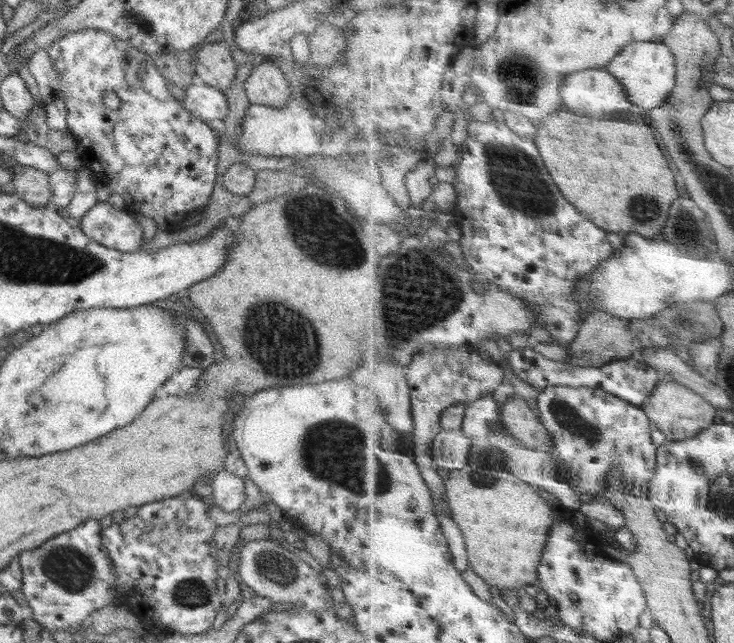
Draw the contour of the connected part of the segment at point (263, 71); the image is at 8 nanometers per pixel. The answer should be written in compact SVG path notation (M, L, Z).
M272 63L251 67L251 74L244 84L250 103L284 108L293 94L283 72Z

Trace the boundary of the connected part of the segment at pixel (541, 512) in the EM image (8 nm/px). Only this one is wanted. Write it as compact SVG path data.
M488 440L475 442L470 463L462 470L450 472L446 488L453 509L453 519L464 532L467 541L471 570L499 589L519 590L527 584L534 585L539 581L539 569L543 564L544 551L551 542L551 533L557 522L556 511L550 502L540 496L535 485L512 475L502 462L504 457L492 442Z

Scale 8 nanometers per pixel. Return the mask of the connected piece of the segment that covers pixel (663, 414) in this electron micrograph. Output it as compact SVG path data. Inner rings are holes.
M661 381L651 400L643 409L651 416L654 428L663 432L668 441L688 440L698 436L703 429L710 428L718 418L718 407L694 389L673 381Z

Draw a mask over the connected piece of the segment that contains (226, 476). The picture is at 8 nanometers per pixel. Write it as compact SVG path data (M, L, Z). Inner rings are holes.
M225 468L218 470L210 479L212 498L215 504L226 513L242 509L245 501L245 484L243 478L236 476Z

